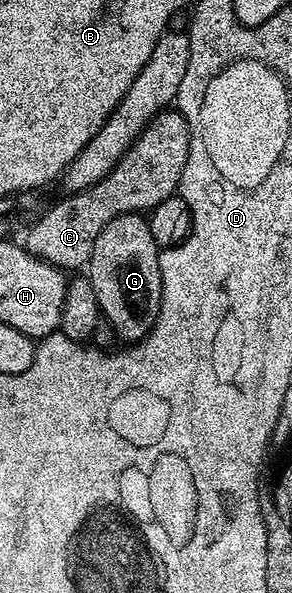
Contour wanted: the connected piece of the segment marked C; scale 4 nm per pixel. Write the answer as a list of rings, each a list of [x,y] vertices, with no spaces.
[[[166,109],[155,115],[102,181],[84,191],[68,194],[68,199],[53,204],[28,229],[25,240],[27,252],[60,269],[86,268],[93,253],[93,241],[101,237],[101,229],[105,229],[109,221],[122,215],[150,212],[152,207],[161,205],[161,201],[178,192],[190,144],[191,134],[181,112]]]

